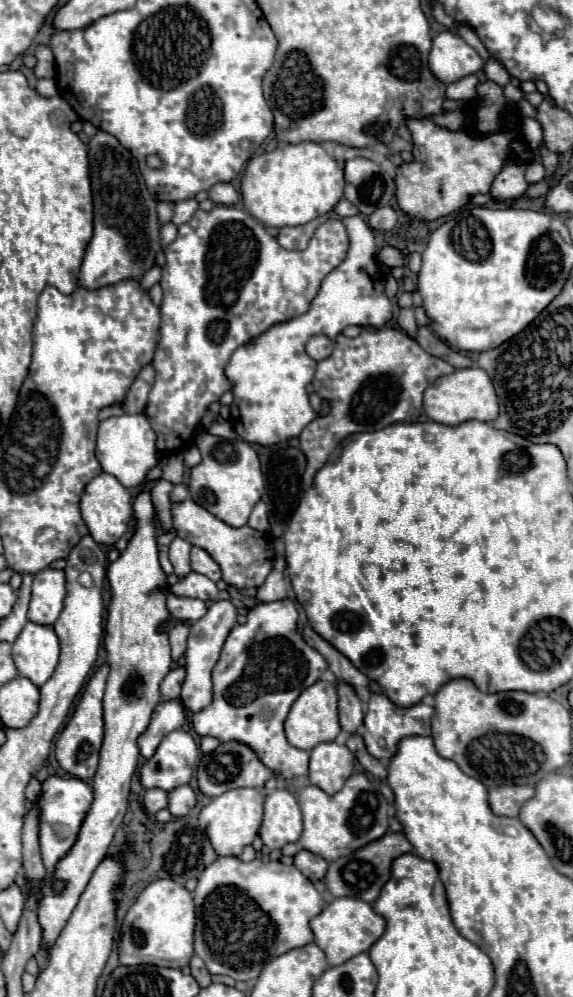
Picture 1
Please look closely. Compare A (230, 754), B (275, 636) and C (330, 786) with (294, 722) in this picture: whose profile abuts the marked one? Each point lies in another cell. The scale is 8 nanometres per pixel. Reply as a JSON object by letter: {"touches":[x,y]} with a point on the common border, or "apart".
{"A":"apart","B":{"touches":[287,715]},"C":{"touches":[323,742]}}

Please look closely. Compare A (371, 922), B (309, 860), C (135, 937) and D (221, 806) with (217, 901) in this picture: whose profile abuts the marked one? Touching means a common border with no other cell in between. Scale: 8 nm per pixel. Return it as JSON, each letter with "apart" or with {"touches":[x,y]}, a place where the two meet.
{"A":{"touches":[313,917]},"B":{"touches":[303,874]},"C":{"touches":[194,923]},"D":{"touches":[228,855]}}

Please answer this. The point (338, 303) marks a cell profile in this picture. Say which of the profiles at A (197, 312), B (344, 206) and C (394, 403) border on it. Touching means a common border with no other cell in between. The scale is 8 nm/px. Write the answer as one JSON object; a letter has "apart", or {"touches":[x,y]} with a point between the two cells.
{"A":{"touches":[292,316]},"B":{"touches":[349,215]},"C":{"touches":[373,327]}}

